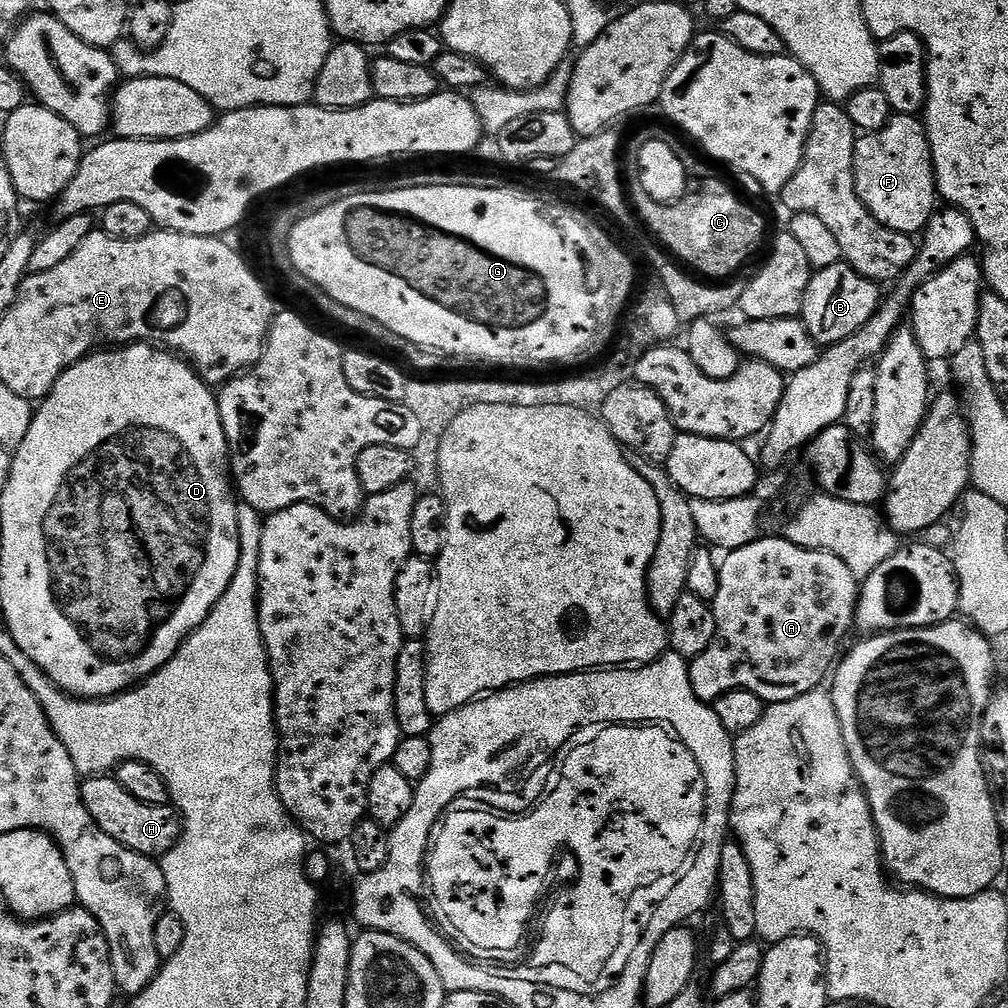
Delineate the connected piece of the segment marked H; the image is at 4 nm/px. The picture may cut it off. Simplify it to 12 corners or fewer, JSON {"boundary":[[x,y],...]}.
{"boundary":[[115,775],[89,776],[80,793],[114,842],[162,858],[179,843],[182,817],[138,802]]}

